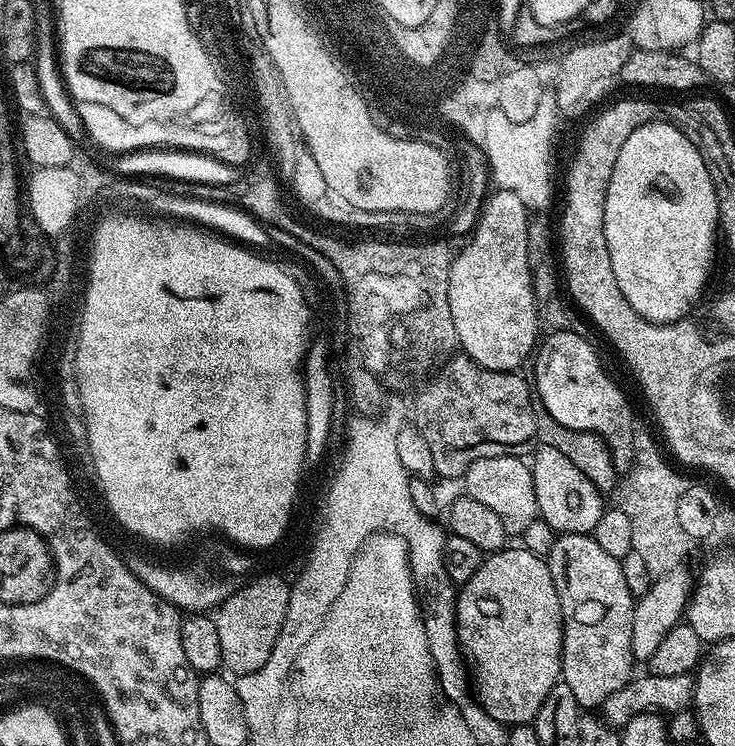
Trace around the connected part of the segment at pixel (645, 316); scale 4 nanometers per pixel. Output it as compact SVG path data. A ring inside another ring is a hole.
M654 120L651 124L638 126L630 138L622 145L618 153L618 162L614 162L614 174L610 174L610 186L606 190L606 210L604 211L604 233L606 234L606 246L610 250L610 266L614 266L614 278L618 282L618 290L634 306L634 310L643 320L649 320L655 324L668 324L683 321L688 311L700 300L704 287L708 284L708 275L712 272L712 251L718 248L719 206L715 200L715 188L711 184L710 175L706 172L705 163L702 162L702 154L671 122Z

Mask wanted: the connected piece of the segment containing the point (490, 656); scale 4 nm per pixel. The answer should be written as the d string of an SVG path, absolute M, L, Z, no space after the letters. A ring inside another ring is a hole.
M508 546L499 552L485 555L482 566L478 566L478 574L474 574L474 578L470 578L470 582L463 584L456 598L456 637L460 640L465 657L470 661L470 672L474 677L474 692L476 688L475 695L478 697L478 703L487 716L505 726L532 724L535 721L538 710L542 710L542 702L546 702L546 694L550 694L554 685L561 683L560 667L564 653L564 615L560 609L558 590L554 586L548 565L541 557L527 552L523 546L512 547Z

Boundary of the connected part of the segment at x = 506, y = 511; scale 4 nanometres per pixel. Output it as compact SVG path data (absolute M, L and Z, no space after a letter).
M521 457L478 458L478 462L474 462L464 472L462 483L463 491L474 498L474 502L482 502L482 506L487 506L489 510L494 510L494 514L498 514L509 537L523 537L526 526L530 526L530 522L538 518L532 470Z

